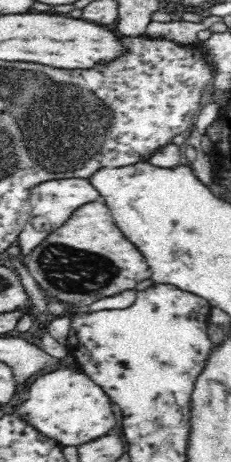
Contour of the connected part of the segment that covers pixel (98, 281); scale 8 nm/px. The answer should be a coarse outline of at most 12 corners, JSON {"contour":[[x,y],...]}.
{"contour":[[99,202],[25,258],[37,286],[90,305],[151,278]]}

